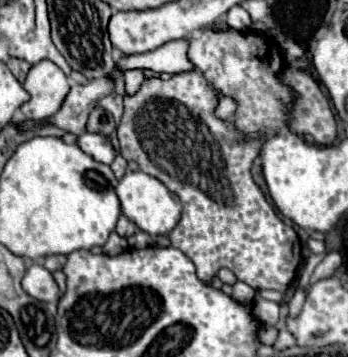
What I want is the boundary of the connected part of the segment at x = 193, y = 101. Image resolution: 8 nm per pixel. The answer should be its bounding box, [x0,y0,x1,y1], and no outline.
[117,72,301,292]

